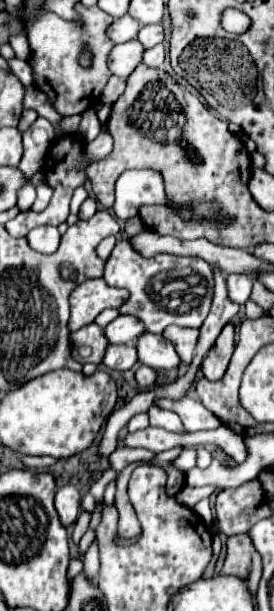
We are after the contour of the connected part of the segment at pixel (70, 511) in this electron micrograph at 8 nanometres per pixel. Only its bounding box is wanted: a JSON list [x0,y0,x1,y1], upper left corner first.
[56,485,80,527]

